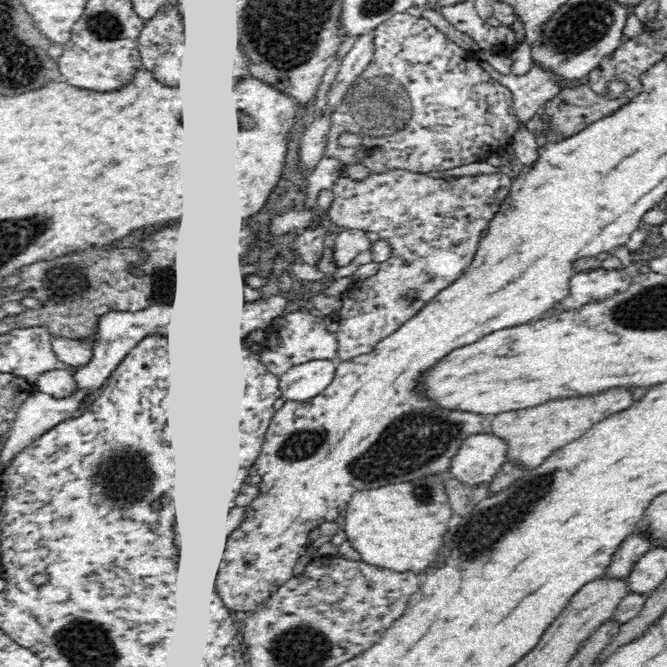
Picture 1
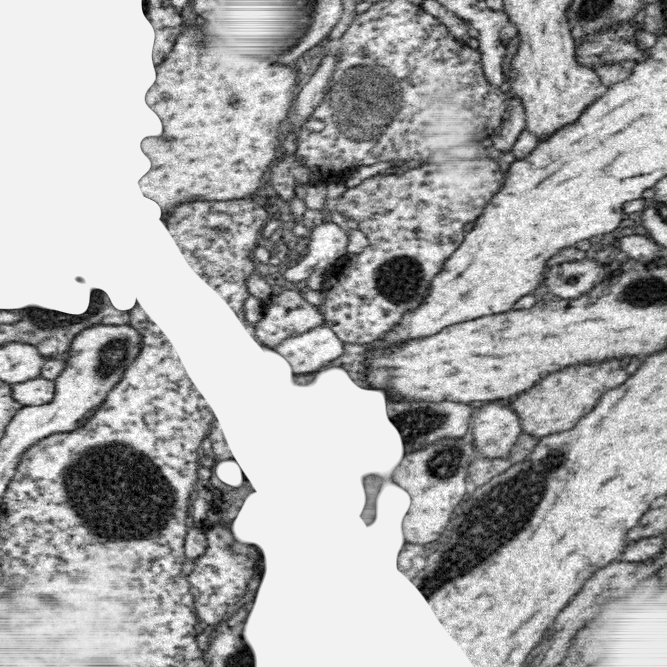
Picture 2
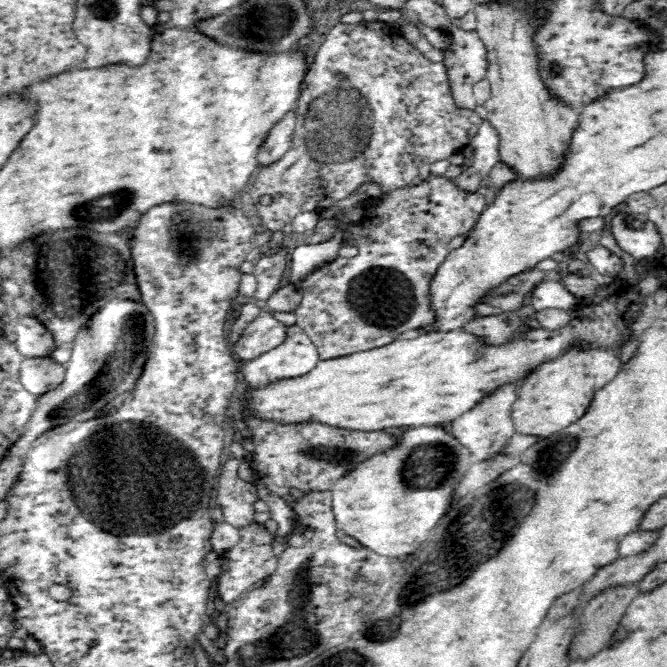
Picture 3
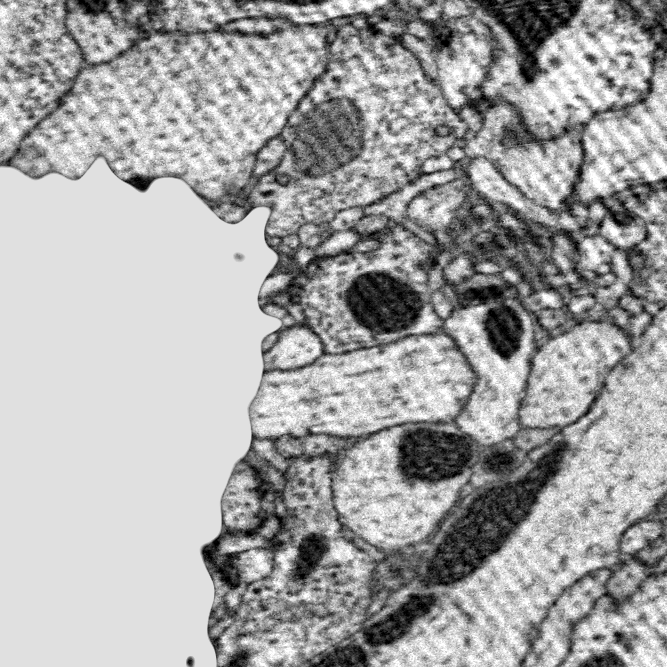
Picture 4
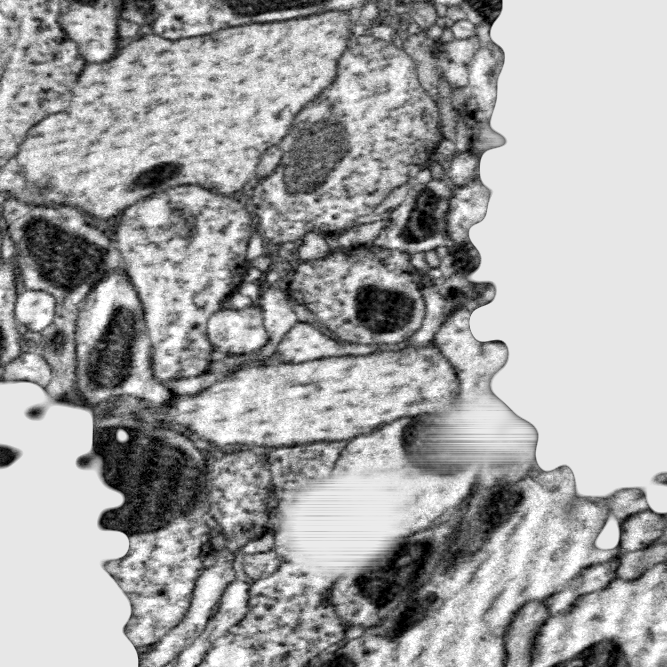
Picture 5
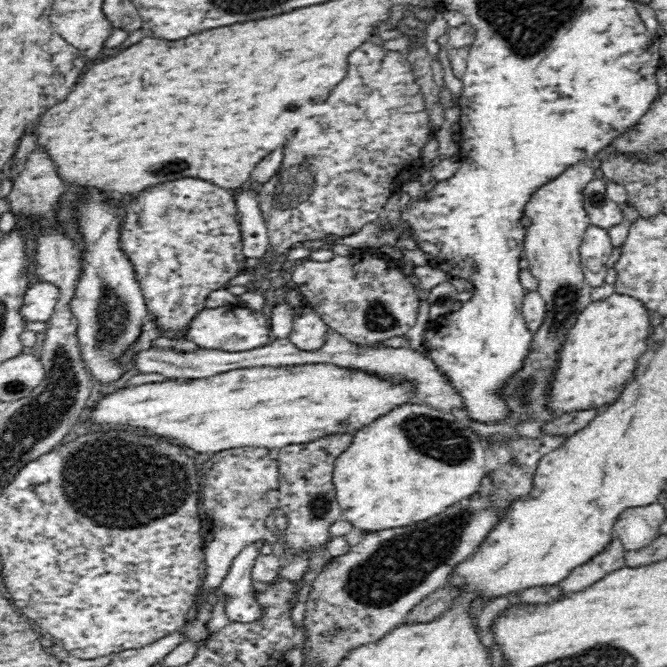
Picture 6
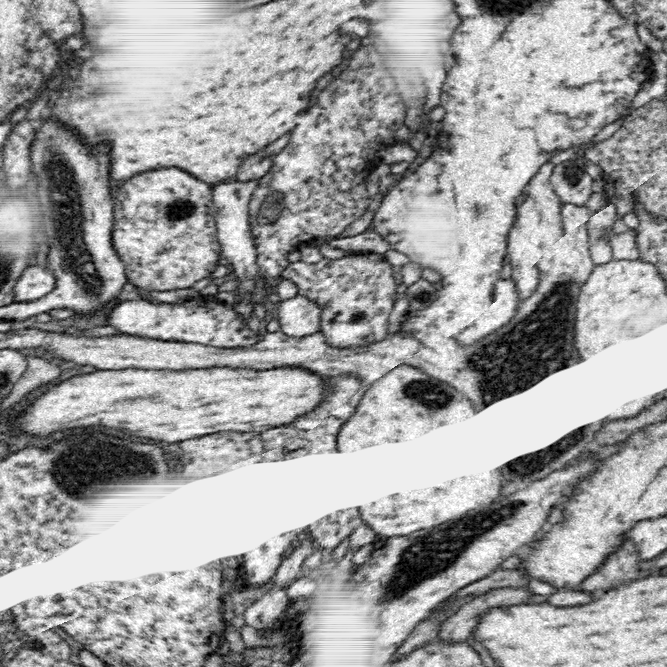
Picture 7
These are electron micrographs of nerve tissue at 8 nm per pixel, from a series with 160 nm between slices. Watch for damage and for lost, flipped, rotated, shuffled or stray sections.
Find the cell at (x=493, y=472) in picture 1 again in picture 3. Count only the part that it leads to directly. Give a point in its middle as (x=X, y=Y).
(x=484, y=432)

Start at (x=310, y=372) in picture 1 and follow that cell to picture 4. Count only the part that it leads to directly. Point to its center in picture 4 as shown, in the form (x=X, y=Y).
(x=298, y=347)

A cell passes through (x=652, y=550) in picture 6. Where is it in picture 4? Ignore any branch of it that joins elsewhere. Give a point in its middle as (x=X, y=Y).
(x=630, y=576)

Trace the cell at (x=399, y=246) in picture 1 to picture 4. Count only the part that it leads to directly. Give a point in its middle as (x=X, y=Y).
(x=357, y=301)

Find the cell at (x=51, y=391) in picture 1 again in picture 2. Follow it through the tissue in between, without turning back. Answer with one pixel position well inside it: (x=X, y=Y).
(x=38, y=392)

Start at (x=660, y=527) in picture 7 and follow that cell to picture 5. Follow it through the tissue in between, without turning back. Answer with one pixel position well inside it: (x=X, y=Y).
(x=644, y=529)

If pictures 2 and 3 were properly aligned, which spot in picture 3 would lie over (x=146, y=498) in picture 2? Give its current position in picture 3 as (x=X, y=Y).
(x=167, y=483)

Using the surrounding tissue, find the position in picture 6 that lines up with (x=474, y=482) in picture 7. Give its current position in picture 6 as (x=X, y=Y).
(x=455, y=468)

